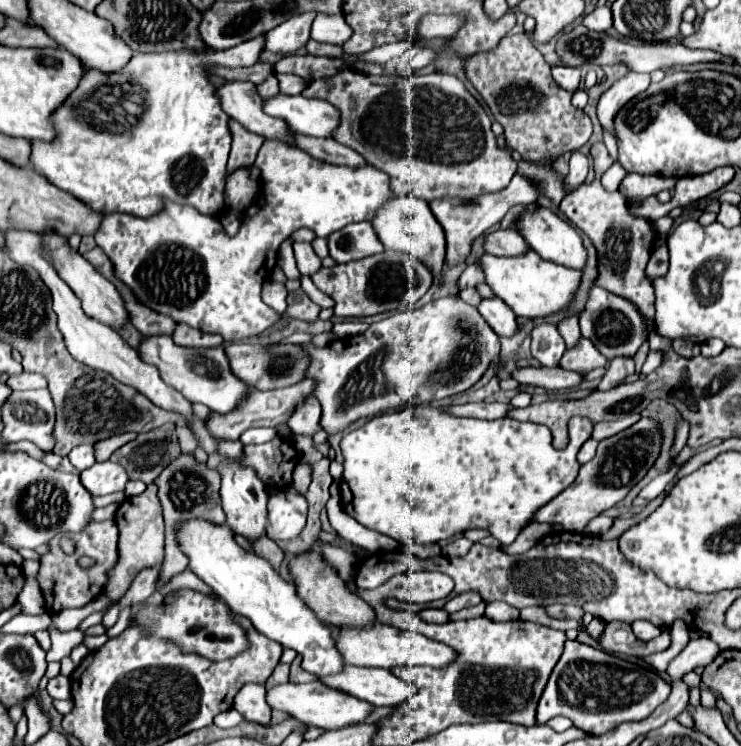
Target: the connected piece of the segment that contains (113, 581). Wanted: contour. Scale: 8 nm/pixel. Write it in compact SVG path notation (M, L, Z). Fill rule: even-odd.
M148 485L144 493L136 497L128 497L116 511L114 521L118 525L118 561L116 565L108 571L108 581L104 585L104 595L108 599L120 599L138 571L144 567L154 567L164 561L164 517L160 509L160 501L156 497L156 485Z

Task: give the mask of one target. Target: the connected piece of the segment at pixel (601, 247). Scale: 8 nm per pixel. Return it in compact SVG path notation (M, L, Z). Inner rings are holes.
M602 141L592 143L590 159L596 173L594 181L584 183L580 189L576 189L576 193L566 195L560 203L560 211L570 219L574 227L578 227L584 235L588 235L596 247L596 253L598 253L596 285L634 303L634 307L640 311L640 315L646 321L646 333L650 333L648 321L654 319L654 289L652 289L652 279L646 275L646 263L656 245L656 229L652 221L630 215L628 211L630 203L622 193L618 191L610 193L602 187L600 177L614 163L614 159L610 157Z

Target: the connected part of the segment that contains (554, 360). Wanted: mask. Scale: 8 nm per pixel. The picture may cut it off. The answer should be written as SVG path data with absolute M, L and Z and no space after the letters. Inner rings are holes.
M542 321L540 325L536 325L532 329L532 345L530 345L530 353L536 361L540 361L540 365L546 367L556 367L562 353L566 351L564 339L560 337L560 333L556 331L556 325Z

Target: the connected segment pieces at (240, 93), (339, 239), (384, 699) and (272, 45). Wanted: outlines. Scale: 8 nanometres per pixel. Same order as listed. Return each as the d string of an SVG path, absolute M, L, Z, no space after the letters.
M228 81L216 89L224 113L236 119L248 131L260 133L266 139L280 139L292 145L290 129L284 121L270 117L262 111L262 97L256 91L256 85L248 81Z
M362 221L330 233L328 251L336 263L348 263L360 257L368 257L372 253L382 253L384 245L380 245L372 225L368 221Z
M344 665L340 673L322 677L320 681L330 689L350 693L352 697L362 699L374 707L400 705L404 697L414 693L412 685L400 681L400 677L396 677L388 669Z
M300 13L296 17L290 17L270 33L266 33L266 49L274 53L290 55L296 49L304 47L310 39L310 25L318 13Z

